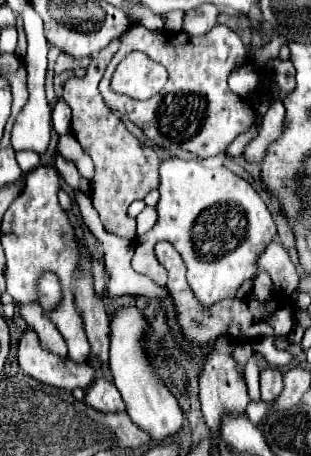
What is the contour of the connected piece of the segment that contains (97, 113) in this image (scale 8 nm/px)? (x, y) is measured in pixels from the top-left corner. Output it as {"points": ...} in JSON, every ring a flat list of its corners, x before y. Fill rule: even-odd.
{"points":[[119,40,111,42,107,48,93,56,89,70,83,78,69,78,63,84,63,100,71,108,71,132,81,144,81,148,93,158,95,178,91,180,91,200,93,208,99,212,101,222,107,232,121,238,135,238,135,218,127,214,127,208,133,200,143,200,145,194,159,184,159,156,153,148,145,146,139,138,135,138,121,118,113,114,113,110,103,102,99,94,99,76,103,76,105,66,113,58,119,48]]}

